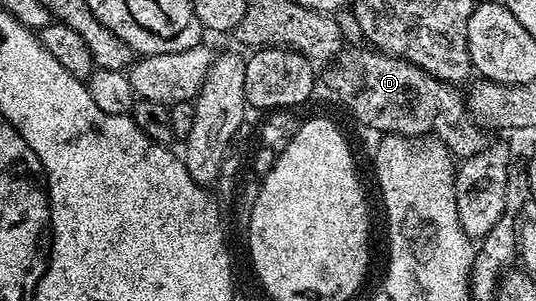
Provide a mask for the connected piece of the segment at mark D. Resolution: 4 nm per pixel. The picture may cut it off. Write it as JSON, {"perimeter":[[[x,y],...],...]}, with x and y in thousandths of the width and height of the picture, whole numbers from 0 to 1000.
{"perimeter":[[[664,153],[655,166],[642,166],[634,173],[634,179],[627,186],[618,223],[621,226],[612,239],[612,279],[623,302],[627,302],[629,326],[634,329],[636,339],[642,342],[644,352],[649,355],[651,365],[657,369],[675,409],[688,412],[694,425],[703,425],[703,432],[709,435],[709,445],[737,445],[743,452],[812,452],[813,462],[821,465],[836,488],[836,502],[845,522],[856,525],[858,532],[877,525],[884,512],[901,498],[907,475],[907,455],[903,455],[903,449],[907,449],[905,429],[897,422],[897,415],[890,412],[888,402],[882,399],[881,382],[873,375],[873,349],[868,322],[862,316],[862,306],[856,306],[860,296],[853,289],[853,282],[840,279],[832,266],[810,259],[795,233],[787,233],[780,219],[772,219],[750,193],[728,186],[722,173],[696,166],[687,153]]]}

